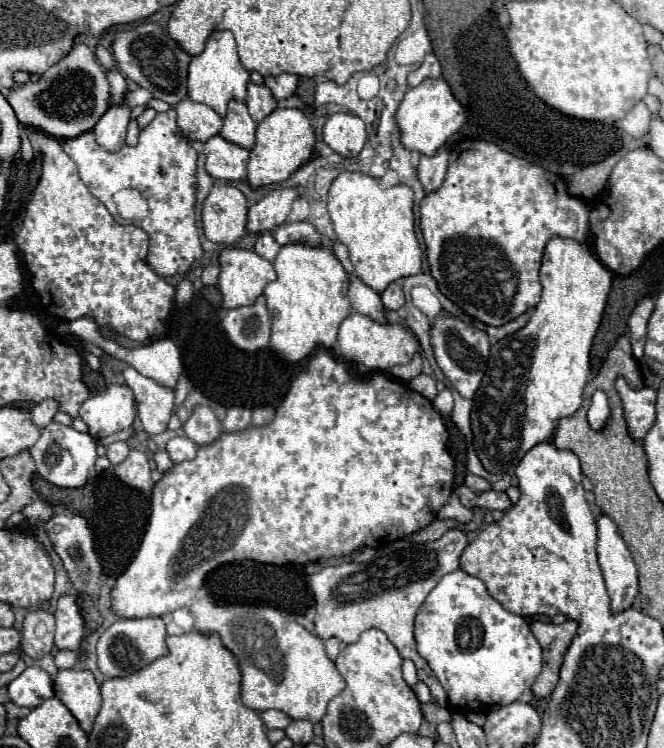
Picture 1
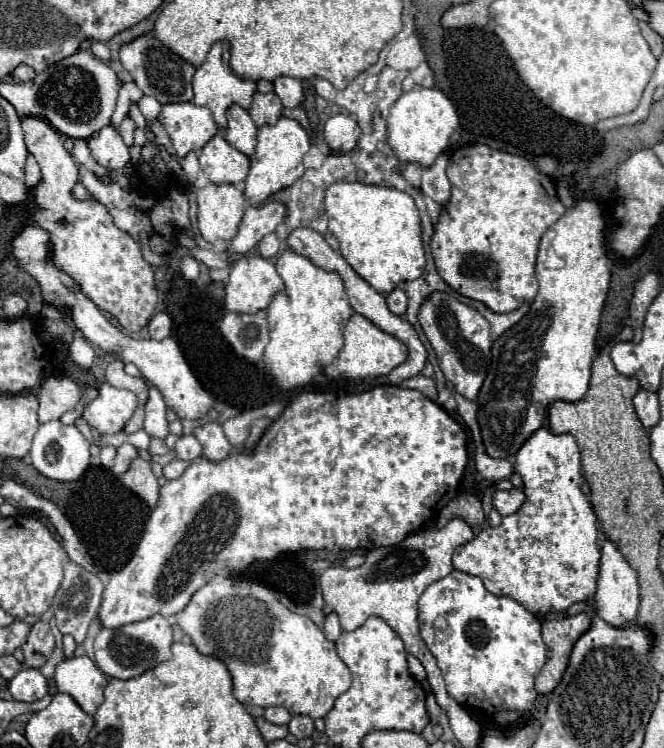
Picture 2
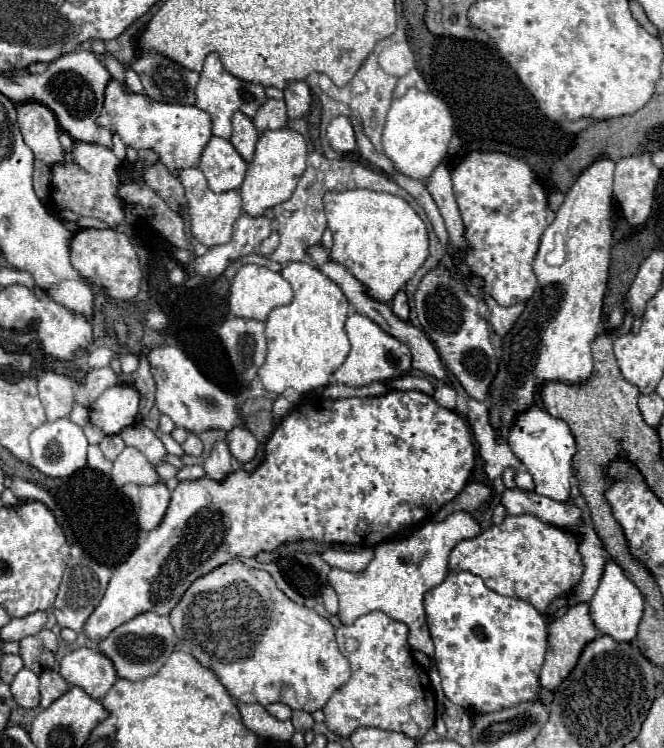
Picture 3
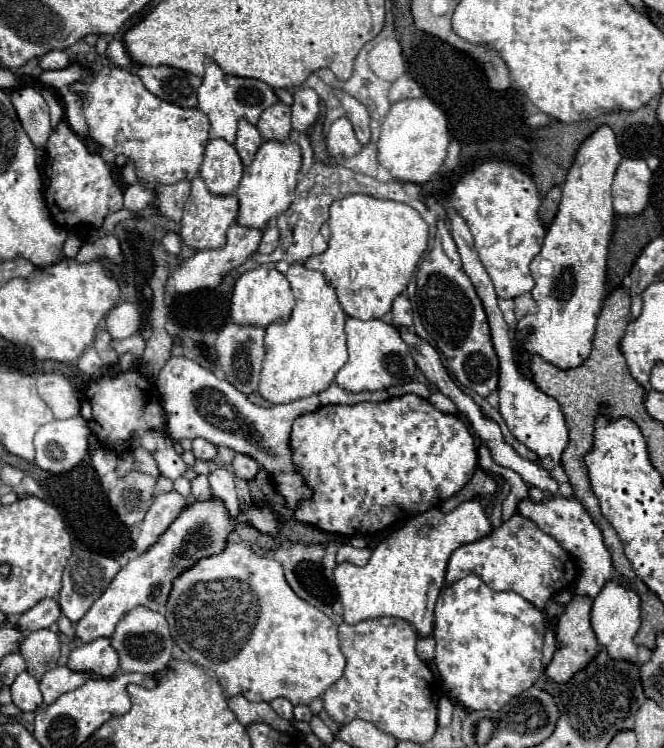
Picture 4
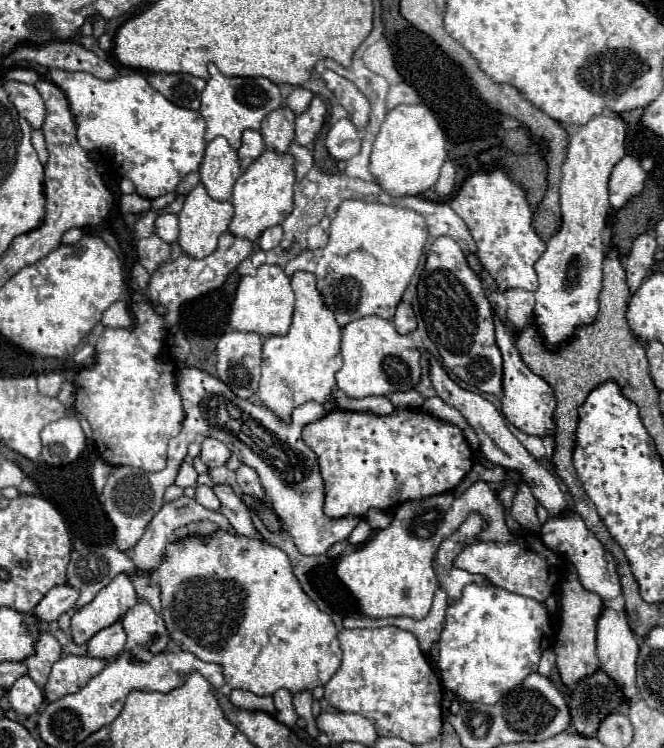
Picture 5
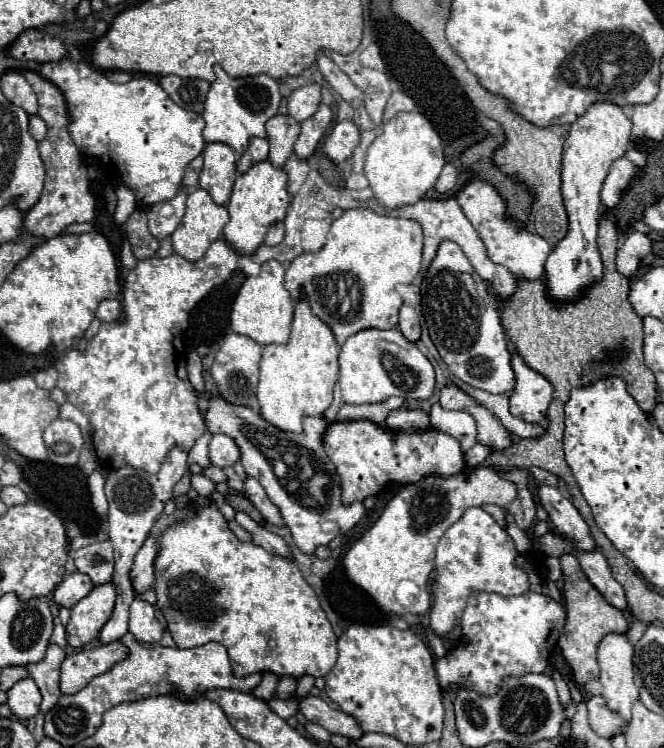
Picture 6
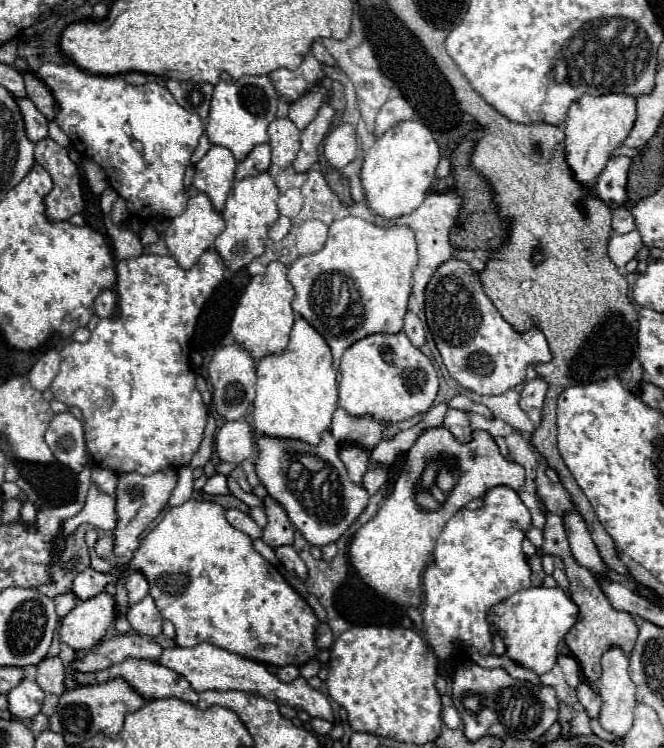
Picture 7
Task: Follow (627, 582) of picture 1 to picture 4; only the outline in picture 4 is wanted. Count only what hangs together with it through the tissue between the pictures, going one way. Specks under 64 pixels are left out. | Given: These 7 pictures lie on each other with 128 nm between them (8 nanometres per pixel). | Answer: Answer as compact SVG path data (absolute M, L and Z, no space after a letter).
M608 582L602 588L602 592L594 598L592 628L596 632L598 644L608 652L610 658L626 660L626 662L636 664L638 648L634 644L634 636L636 636L636 632L640 628L640 600L632 590L616 584L616 582Z

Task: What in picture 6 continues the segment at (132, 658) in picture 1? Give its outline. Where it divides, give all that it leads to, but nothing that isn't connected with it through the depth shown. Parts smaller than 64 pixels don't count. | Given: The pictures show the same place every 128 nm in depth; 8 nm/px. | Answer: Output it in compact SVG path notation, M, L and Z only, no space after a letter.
M136 598L130 604L130 632L140 642L148 642L148 644L160 642L164 628L156 620L154 606L150 602Z

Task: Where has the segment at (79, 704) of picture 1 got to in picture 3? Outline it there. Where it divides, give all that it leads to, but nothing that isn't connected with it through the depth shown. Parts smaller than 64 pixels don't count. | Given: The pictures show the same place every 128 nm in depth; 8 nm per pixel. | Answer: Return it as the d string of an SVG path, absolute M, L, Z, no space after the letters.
M78 648L60 662L60 674L70 686L82 686L92 698L102 700L118 674L112 660L96 648Z

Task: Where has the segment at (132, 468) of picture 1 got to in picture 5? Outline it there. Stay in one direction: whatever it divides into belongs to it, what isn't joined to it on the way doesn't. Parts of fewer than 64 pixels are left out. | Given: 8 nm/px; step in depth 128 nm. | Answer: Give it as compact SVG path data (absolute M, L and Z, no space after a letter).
M182 496L182 498L178 498L178 500L170 502L170 504L164 504L164 506L160 508L160 512L158 512L158 514L152 518L152 522L148 524L148 528L146 528L144 536L140 538L140 542L134 546L132 562L134 562L136 570L138 570L140 574L152 574L152 572L162 564L162 560L164 560L164 550L166 550L166 544L168 544L170 534L172 534L178 526L186 526L186 524L198 522L198 520L210 520L210 522L218 524L220 528L228 530L230 534L236 534L236 530L230 526L228 518L226 518L222 512L208 510L208 508L200 506L196 500L192 500L192 498L188 498L188 496Z

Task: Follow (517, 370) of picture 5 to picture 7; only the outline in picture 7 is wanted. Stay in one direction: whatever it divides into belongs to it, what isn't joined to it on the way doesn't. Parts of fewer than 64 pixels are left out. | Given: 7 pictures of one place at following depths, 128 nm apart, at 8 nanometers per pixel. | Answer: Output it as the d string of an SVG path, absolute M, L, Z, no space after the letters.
M542 378L526 382L524 388L522 388L522 392L520 392L520 408L524 408L524 410L542 408L546 390L548 390L548 384Z

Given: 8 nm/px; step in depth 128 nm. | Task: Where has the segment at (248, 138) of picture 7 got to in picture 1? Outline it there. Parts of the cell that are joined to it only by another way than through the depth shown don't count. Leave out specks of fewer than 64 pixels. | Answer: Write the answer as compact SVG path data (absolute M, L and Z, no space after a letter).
M220 30L214 32L202 54L194 56L188 68L188 98L194 102L202 102L208 104L210 108L214 108L222 118L226 114L226 104L228 100L246 100L246 86L248 86L250 74L248 70L240 64L238 52L236 52L236 40L232 36L232 32L228 30Z

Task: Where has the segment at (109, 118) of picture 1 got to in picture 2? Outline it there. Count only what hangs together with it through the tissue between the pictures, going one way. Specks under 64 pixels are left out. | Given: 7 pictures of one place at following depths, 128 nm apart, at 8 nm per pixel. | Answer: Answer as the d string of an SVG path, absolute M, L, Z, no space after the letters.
M106 126L98 134L94 134L88 142L88 148L92 158L108 170L120 170L130 160L130 152L126 144L112 126Z

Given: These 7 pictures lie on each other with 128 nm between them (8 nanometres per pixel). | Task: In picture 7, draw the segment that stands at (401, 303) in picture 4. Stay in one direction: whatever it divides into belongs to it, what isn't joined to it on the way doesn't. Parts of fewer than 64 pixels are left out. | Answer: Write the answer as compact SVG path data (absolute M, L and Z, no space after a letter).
M406 312L406 318L404 318L404 334L412 340L412 344L416 348L422 348L426 344L426 336L424 336L424 326L422 326L422 320L414 314L414 312Z

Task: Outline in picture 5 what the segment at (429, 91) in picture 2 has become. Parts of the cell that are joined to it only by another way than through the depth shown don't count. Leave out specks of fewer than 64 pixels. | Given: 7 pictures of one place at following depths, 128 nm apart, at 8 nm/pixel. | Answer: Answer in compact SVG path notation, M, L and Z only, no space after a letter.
M401 76L398 84L390 84L388 98L386 98L386 108L390 112L388 112L386 120L380 124L380 132L378 132L378 136L374 140L372 140L371 136L364 136L364 142L372 144L372 150L370 150L370 172L372 172L374 180L354 178L362 186L372 186L372 182L376 182L374 186L380 186L392 198L402 198L402 196L418 196L418 194L426 192L428 188L432 188L436 184L440 168L446 162L446 138L444 138L444 132L442 132L434 112L426 104L418 104L418 102L420 102L420 96L416 94L416 90L412 86L404 83L404 79Z

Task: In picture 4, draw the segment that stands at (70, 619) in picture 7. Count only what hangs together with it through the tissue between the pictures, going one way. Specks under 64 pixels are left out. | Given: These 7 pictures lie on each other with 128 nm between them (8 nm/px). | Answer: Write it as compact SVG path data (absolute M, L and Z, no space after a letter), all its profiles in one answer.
M208 500L208 502L192 502L174 522L172 526L160 536L160 540L140 554L138 558L130 560L110 582L106 592L92 604L92 608L84 614L84 618L76 624L76 636L86 644L102 636L112 636L116 624L122 620L124 614L128 614L136 606L146 606L152 610L162 610L168 594L172 590L172 580L180 576L186 568L196 564L196 560L204 556L212 556L224 548L226 538L232 530L236 530L238 524L250 524L260 532L276 534L278 522L276 516L270 512L268 506L254 506L254 508L242 508L240 516L236 520L230 520L228 512L224 512L224 506L220 500Z

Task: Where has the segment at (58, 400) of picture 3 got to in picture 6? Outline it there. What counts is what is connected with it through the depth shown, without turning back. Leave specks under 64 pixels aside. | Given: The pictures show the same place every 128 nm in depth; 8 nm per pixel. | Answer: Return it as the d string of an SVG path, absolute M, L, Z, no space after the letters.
M50 366L50 368L44 368L44 370L36 372L34 380L36 380L36 384L38 384L40 388L44 388L44 390L48 390L48 392L50 392L50 390L56 386L58 372L56 372L56 368L54 368L54 366Z

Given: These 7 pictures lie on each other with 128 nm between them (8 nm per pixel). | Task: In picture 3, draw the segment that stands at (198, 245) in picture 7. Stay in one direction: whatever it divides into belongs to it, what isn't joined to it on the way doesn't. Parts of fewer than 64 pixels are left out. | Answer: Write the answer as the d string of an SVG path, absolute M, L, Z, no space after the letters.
M186 168L184 172L180 172L178 178L180 178L180 182L186 188L188 212L190 212L190 232L192 232L192 236L200 244L204 244L208 248L218 246L218 244L226 244L232 238L232 224L234 224L234 220L242 214L240 194L236 190L222 192L222 194L212 192L208 188L208 184L206 184L204 174L198 168Z

